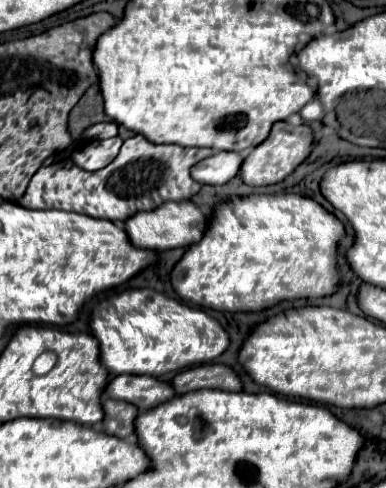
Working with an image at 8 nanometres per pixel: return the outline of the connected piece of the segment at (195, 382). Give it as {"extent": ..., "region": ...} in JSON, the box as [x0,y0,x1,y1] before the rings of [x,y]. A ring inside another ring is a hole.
{"extent":[169,365,241,393],"region":[[[197,365],[179,371],[169,385],[173,387],[175,393],[189,393],[197,389],[221,389],[221,391],[241,391],[241,381],[239,377],[225,365]]]}

